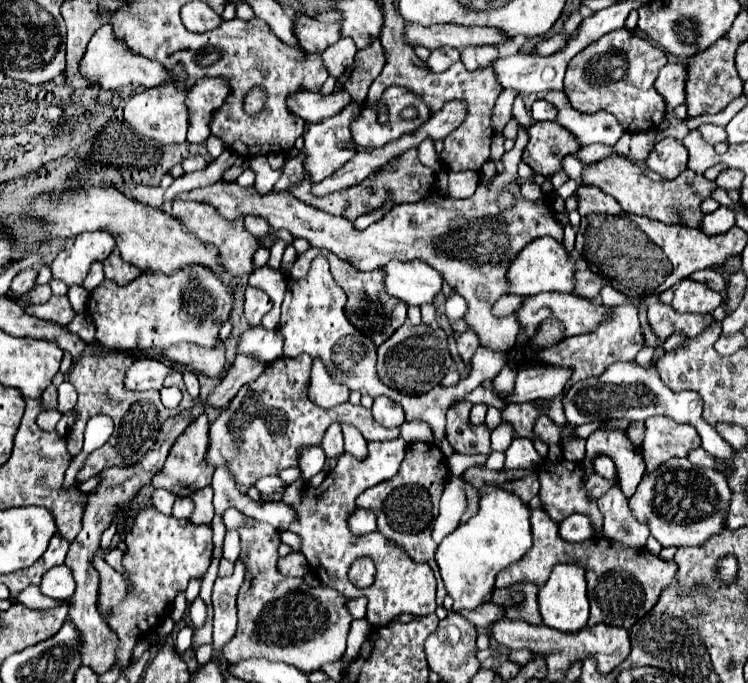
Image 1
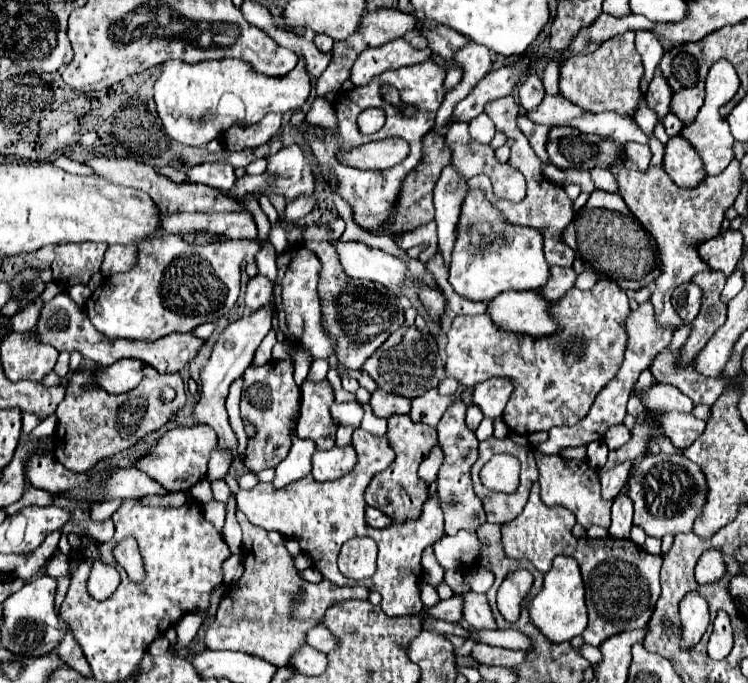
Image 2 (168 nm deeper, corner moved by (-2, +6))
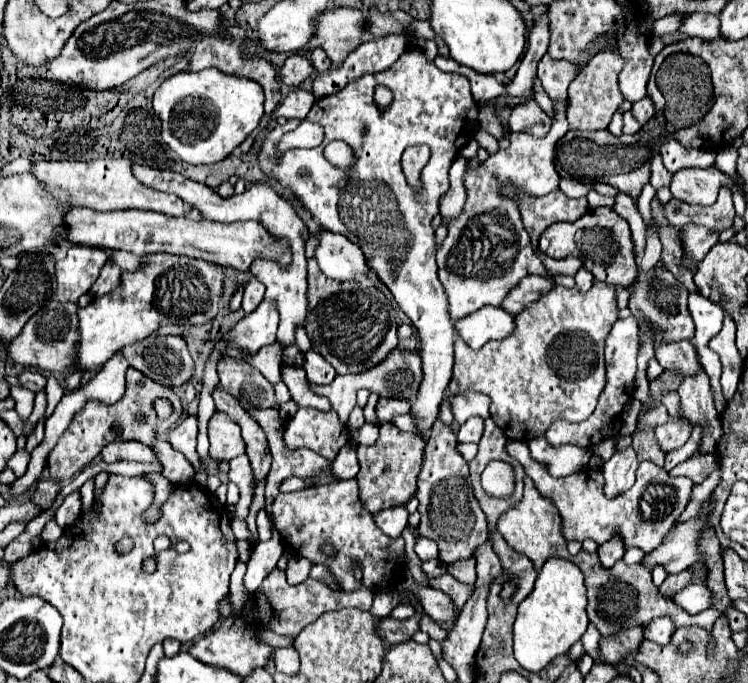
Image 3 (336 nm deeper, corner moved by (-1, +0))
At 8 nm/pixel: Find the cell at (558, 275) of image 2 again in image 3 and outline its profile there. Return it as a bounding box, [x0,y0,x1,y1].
[500,276,554,316]

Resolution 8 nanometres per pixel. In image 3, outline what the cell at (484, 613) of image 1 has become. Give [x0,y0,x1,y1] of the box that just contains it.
[378,614,418,644]

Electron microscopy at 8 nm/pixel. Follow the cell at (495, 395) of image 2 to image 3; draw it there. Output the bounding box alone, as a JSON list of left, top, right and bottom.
[448,392,490,424]

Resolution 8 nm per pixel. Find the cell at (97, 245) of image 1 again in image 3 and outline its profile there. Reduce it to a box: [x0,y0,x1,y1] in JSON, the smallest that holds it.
[56,246,106,302]

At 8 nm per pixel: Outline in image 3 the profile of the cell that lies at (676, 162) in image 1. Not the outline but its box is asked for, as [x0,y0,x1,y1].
[670,166,732,206]

